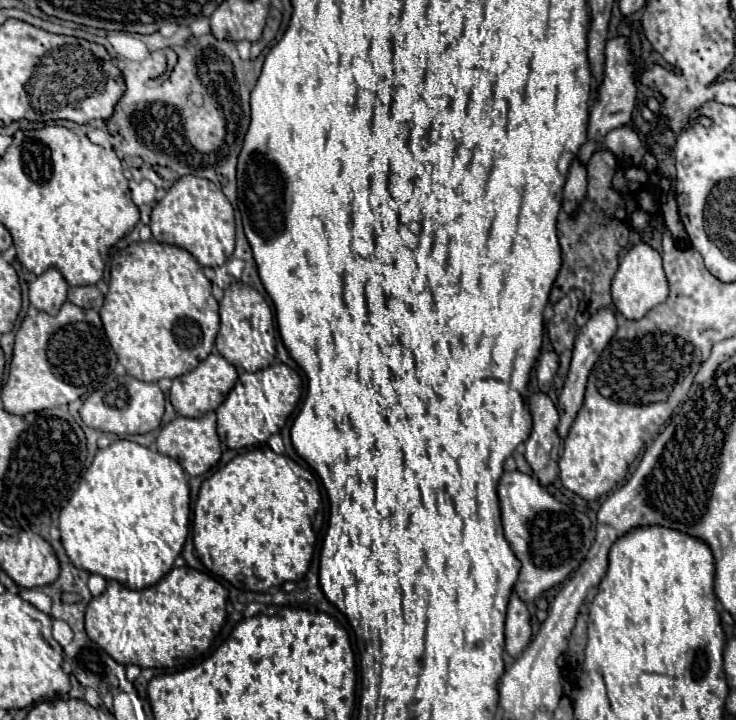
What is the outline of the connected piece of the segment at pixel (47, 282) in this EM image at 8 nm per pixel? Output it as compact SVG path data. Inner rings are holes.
M48 268L30 284L30 304L46 314L58 314L66 302L68 282L56 268Z

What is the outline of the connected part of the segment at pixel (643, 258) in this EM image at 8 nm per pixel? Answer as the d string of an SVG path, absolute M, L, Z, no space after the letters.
M636 244L620 262L618 272L612 280L612 302L614 302L614 312L618 316L624 316L626 320L640 320L644 314L654 308L656 304L664 302L668 296L668 282L662 270L662 258L660 254L650 248L648 244Z

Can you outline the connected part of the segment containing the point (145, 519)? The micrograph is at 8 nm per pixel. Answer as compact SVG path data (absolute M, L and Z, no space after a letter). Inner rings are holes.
M116 440L104 450L98 450L92 466L82 476L82 482L68 506L60 512L62 546L70 562L90 574L100 574L106 580L116 580L132 590L154 586L180 556L190 524L190 488L184 468L170 456L152 452L130 440Z

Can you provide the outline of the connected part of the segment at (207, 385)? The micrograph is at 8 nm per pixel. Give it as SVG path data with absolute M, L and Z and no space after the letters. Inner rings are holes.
M210 354L204 362L200 362L200 366L196 366L196 370L172 380L170 402L178 414L188 418L200 418L206 412L214 412L224 402L224 398L228 396L236 380L238 380L236 368L228 360L224 360L220 354Z

